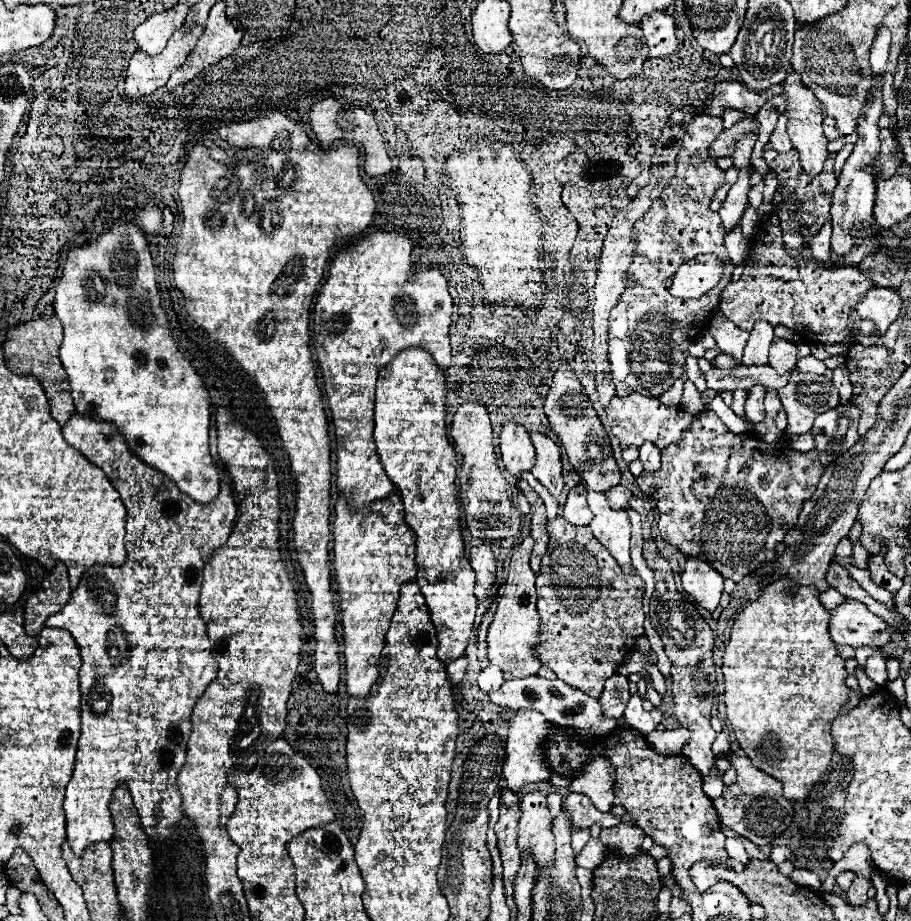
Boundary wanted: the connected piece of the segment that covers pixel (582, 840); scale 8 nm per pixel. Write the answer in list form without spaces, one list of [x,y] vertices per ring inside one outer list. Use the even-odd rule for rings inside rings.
[[[574,830],[572,832],[572,850],[574,850],[574,856],[578,856],[582,852],[582,848],[586,846],[588,840],[590,840],[590,832],[588,830]]]

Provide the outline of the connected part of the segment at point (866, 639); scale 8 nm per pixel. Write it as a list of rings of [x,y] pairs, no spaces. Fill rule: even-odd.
[[[846,598],[846,602],[832,610],[830,636],[836,644],[886,646],[890,642],[890,628],[862,602]]]

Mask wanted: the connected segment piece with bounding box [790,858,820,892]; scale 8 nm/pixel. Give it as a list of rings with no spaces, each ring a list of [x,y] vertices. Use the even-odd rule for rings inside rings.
[[[796,858],[794,859],[794,870],[790,874],[790,880],[794,880],[800,886],[808,886],[808,888],[820,892],[820,878],[818,878],[818,874],[814,874],[810,870],[804,870]]]

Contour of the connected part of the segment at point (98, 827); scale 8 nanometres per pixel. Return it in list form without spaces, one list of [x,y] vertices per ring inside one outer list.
[[[74,414],[62,432],[64,440],[72,448],[84,454],[94,466],[102,468],[112,486],[120,492],[128,512],[124,536],[128,552],[126,562],[118,568],[96,564],[86,570],[68,604],[46,620],[46,626],[50,628],[68,630],[82,656],[82,736],[78,742],[74,774],[66,786],[64,798],[68,844],[76,856],[82,856],[88,846],[114,840],[116,830],[108,806],[112,792],[124,784],[132,792],[134,806],[138,808],[140,822],[150,844],[158,850],[164,840],[176,832],[182,818],[182,798],[176,786],[176,774],[184,764],[186,742],[192,730],[190,712],[218,674],[218,664],[210,654],[206,624],[198,612],[198,594],[206,560],[210,560],[210,556],[228,540],[234,528],[236,502],[224,480],[220,484],[218,498],[208,506],[186,498],[186,494],[182,494],[164,474],[146,466],[128,450],[114,424],[100,420],[94,422],[92,418]]]

